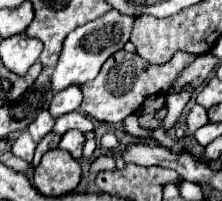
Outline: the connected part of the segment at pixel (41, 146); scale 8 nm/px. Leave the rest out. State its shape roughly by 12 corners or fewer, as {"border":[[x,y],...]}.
{"border":[[50,132],[44,136],[34,154],[34,166],[38,166],[40,158],[58,148],[60,136]]}

